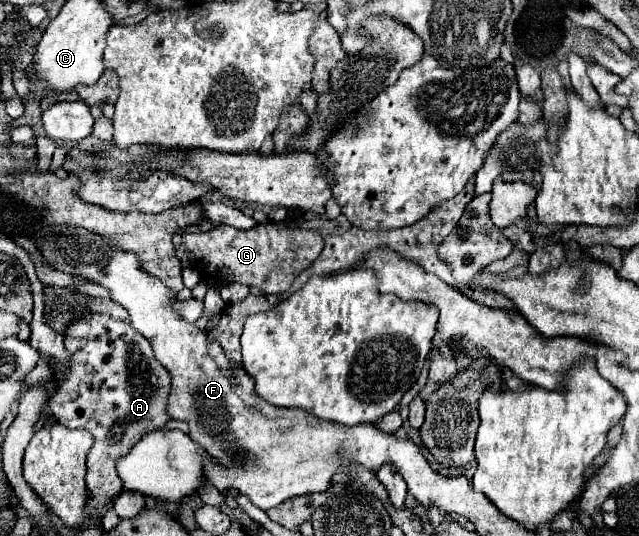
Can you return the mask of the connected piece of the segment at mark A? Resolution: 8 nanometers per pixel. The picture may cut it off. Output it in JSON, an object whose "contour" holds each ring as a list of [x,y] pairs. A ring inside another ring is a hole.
{"contour":[[[90,314],[84,320],[74,322],[70,330],[66,330],[66,348],[72,354],[70,362],[70,378],[58,384],[56,394],[50,398],[48,406],[52,416],[66,428],[84,428],[94,436],[94,446],[87,456],[86,486],[94,498],[110,500],[122,492],[122,480],[116,474],[116,460],[126,456],[130,448],[148,432],[162,430],[168,416],[168,396],[170,396],[170,374],[166,374],[164,366],[154,358],[150,342],[136,332],[130,324],[114,320],[104,314]]]}

